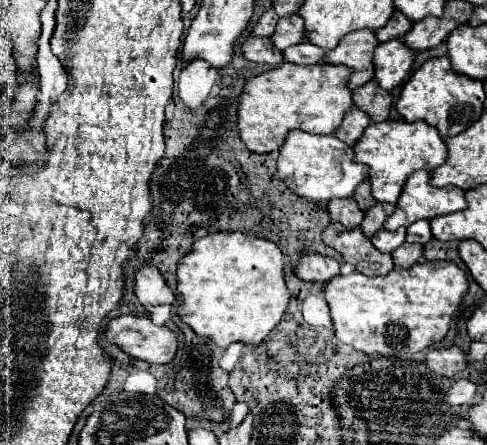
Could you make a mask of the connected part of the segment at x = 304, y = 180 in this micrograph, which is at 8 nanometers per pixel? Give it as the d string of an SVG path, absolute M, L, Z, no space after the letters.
M296 129L284 139L276 169L278 179L284 181L294 195L308 201L330 201L336 197L352 197L354 189L368 177L368 167L352 159L352 147L338 141L334 135L312 135Z

